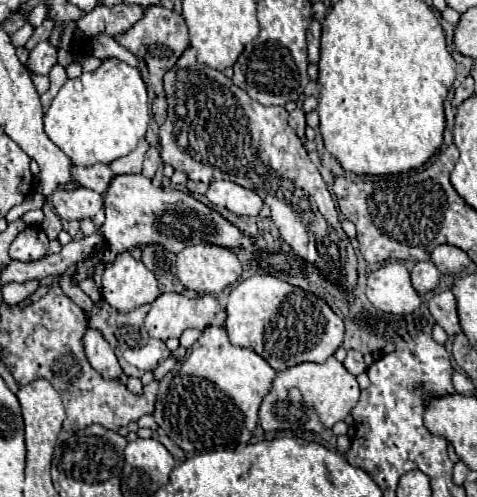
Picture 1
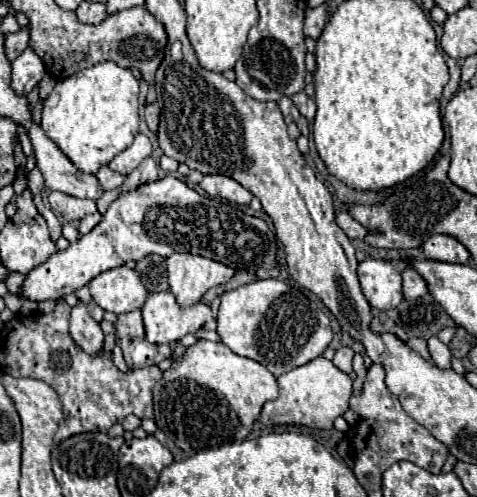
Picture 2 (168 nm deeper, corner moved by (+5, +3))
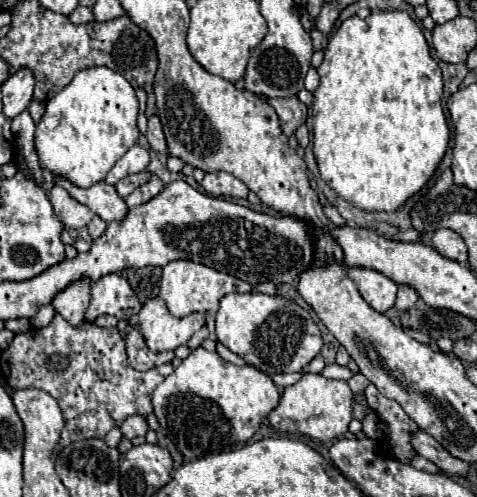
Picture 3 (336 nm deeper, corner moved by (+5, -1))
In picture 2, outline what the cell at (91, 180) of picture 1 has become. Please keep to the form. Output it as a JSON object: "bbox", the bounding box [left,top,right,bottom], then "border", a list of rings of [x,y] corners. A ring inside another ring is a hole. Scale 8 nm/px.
{"bbox":[96,166,126,190],"border":[[[102,166],[102,168],[98,170],[96,178],[100,180],[100,184],[102,184],[102,188],[104,188],[104,190],[114,190],[114,188],[118,188],[118,186],[126,180],[126,176],[124,176],[124,174],[112,172],[108,166]]]}

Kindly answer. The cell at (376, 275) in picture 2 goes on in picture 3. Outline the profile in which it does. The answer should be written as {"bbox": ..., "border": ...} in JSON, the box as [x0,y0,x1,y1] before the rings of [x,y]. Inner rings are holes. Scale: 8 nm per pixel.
{"bbox":[348,268,398,312],"border":[[[350,268],[348,276],[356,282],[362,298],[376,312],[386,312],[394,306],[398,284],[394,280],[390,280],[388,276],[384,276],[376,270],[370,270],[370,268]]]}

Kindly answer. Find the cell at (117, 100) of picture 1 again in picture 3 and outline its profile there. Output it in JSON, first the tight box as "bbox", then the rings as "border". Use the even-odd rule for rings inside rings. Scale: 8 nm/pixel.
{"bbox":[36,66,138,188],"border":[[[96,66],[88,70],[80,70],[74,80],[60,90],[54,98],[48,100],[46,112],[36,124],[36,152],[46,170],[50,170],[54,176],[64,176],[72,184],[80,188],[90,188],[92,184],[106,178],[110,168],[116,164],[118,158],[122,158],[132,144],[138,142],[138,98],[132,88],[132,84],[118,72]]]}

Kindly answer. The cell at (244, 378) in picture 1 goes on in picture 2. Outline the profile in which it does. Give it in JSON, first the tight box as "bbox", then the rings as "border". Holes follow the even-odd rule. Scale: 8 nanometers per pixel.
{"bbox":[152,340,278,456],"border":[[[198,340],[194,346],[190,346],[184,352],[180,360],[176,360],[174,368],[168,368],[164,372],[164,376],[156,382],[152,392],[154,392],[154,418],[158,428],[170,440],[174,440],[174,444],[182,448],[188,456],[194,456],[196,452],[212,448],[212,446],[244,440],[252,432],[262,406],[268,400],[276,400],[278,384],[274,374],[266,370],[262,364],[234,354],[222,342]]]}

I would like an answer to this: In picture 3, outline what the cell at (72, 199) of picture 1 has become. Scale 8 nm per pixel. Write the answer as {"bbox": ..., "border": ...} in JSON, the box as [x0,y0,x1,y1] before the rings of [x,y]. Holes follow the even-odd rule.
{"bbox":[50,186,94,228],"border":[[[54,186],[50,190],[50,202],[54,206],[54,212],[56,216],[60,218],[60,222],[66,226],[66,228],[84,228],[88,226],[88,222],[92,220],[94,212],[90,208],[86,208],[84,204],[76,202],[64,188],[60,186]]]}

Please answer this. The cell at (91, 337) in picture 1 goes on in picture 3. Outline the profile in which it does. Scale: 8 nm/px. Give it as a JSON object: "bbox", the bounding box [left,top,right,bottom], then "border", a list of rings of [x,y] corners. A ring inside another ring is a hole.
{"bbox":[52,280,90,326],"border":[[[78,280],[64,288],[52,300],[54,308],[58,304],[58,314],[72,326],[82,326],[86,322],[86,310],[90,304],[90,280]]]}

